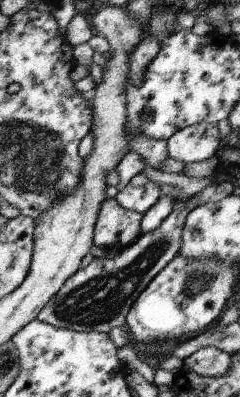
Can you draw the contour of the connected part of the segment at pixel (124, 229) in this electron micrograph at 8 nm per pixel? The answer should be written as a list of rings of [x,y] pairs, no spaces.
[[[114,197],[101,202],[93,226],[92,245],[117,251],[134,242],[141,233],[142,215],[123,209]]]

